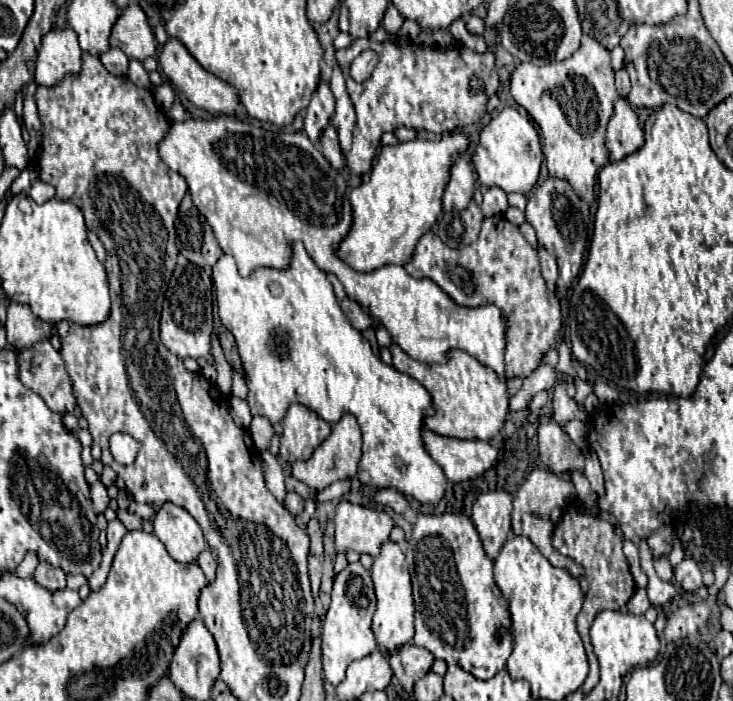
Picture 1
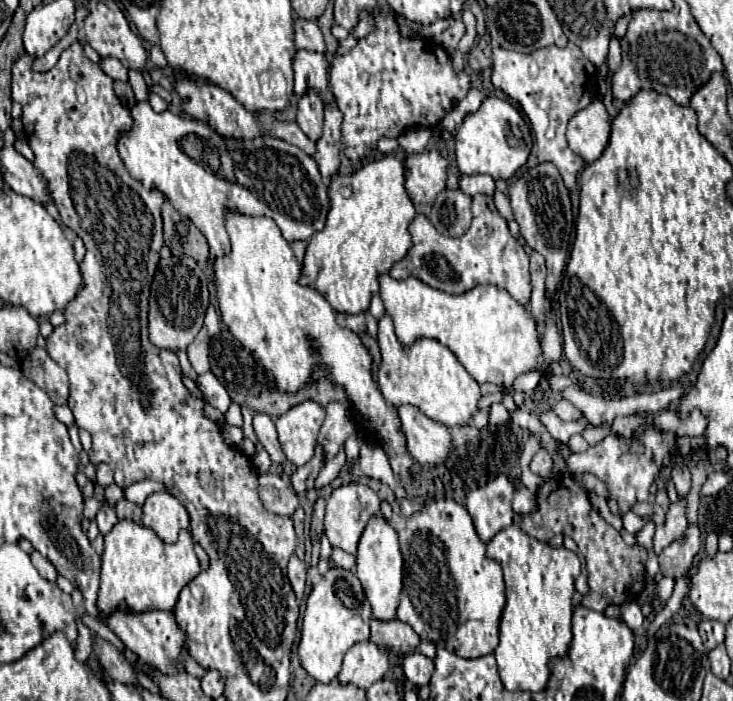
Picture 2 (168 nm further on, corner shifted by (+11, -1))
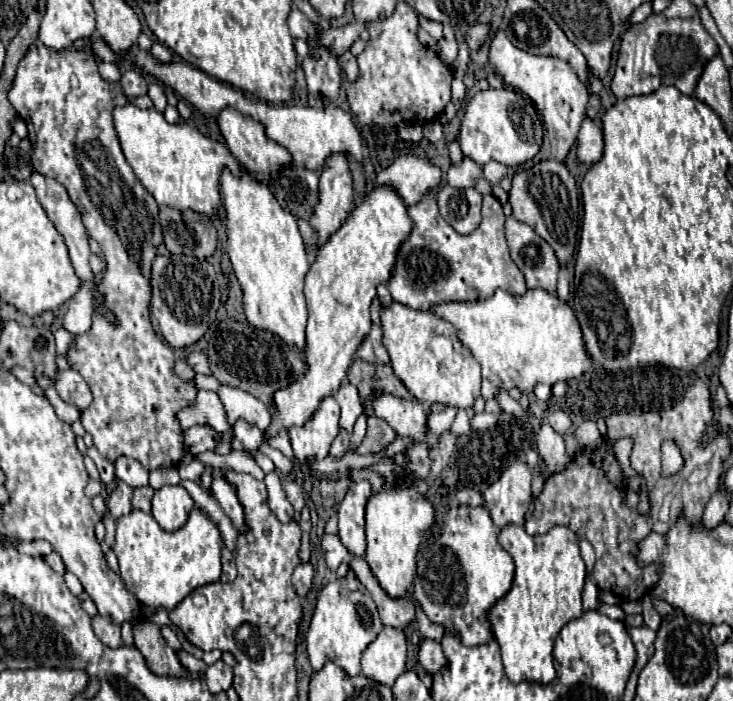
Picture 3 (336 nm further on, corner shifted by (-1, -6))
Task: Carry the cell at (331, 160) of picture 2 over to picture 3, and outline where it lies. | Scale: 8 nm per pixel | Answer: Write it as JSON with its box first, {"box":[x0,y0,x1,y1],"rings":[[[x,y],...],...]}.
{"box":[310,154,354,244],"rings":[[[332,154],[326,158],[326,164],[320,174],[320,204],[316,206],[316,216],[310,224],[318,230],[320,244],[328,240],[336,228],[346,220],[354,204],[352,172],[348,168],[346,154]]]}

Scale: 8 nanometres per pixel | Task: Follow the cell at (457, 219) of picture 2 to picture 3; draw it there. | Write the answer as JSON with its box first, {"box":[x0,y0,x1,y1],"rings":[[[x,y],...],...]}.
{"box":[438,186,482,234],"rings":[[[442,186],[438,190],[438,208],[442,218],[458,232],[470,234],[478,228],[482,196],[474,188],[452,188]]]}

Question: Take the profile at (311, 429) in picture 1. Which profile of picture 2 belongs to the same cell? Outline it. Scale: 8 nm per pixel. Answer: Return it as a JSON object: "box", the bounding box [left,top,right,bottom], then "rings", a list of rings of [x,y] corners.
{"box":[276,401,326,467],"rings":[[[304,401],[276,419],[280,447],[294,465],[300,467],[312,459],[324,417],[326,409],[320,403]]]}

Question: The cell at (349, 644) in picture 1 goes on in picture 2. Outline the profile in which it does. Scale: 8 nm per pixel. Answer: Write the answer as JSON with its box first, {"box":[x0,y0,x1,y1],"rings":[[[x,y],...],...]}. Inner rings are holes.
{"box":[298,569,370,683],"rings":[[[330,569],[310,591],[302,619],[302,637],[298,643],[300,665],[320,683],[330,683],[338,677],[346,651],[360,641],[370,639],[370,603],[360,581],[346,569]],[[340,589],[350,589],[350,607],[338,597]]]}

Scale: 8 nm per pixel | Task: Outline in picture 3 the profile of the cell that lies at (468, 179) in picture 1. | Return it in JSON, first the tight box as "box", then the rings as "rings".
{"box":[376,154,442,206],"rings":[[[400,154],[386,170],[376,176],[378,184],[392,184],[406,206],[418,204],[428,192],[438,190],[442,170],[430,160],[414,154]]]}

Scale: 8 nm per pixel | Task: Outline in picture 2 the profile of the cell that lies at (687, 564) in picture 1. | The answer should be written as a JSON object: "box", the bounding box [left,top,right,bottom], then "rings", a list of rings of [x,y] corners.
{"box":[658,523,702,579],"rings":[[[696,523],[688,525],[686,533],[672,541],[660,555],[658,555],[658,563],[660,563],[660,571],[662,575],[670,575],[674,579],[680,579],[682,575],[688,573],[692,559],[700,553],[702,549],[702,535]]]}

